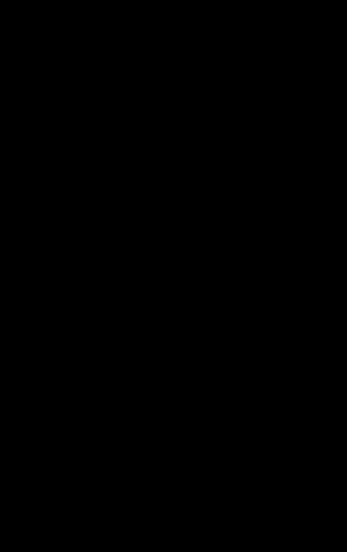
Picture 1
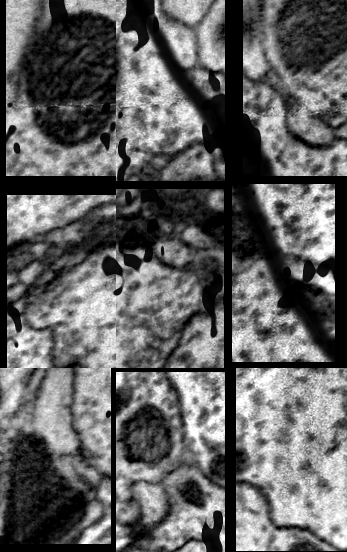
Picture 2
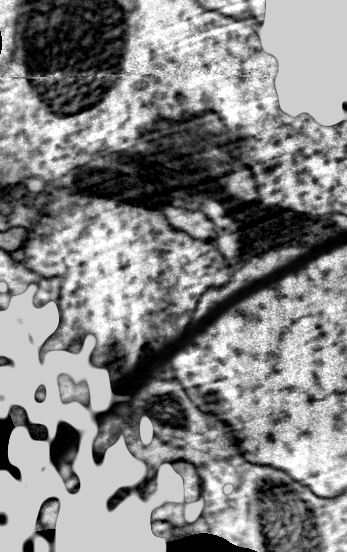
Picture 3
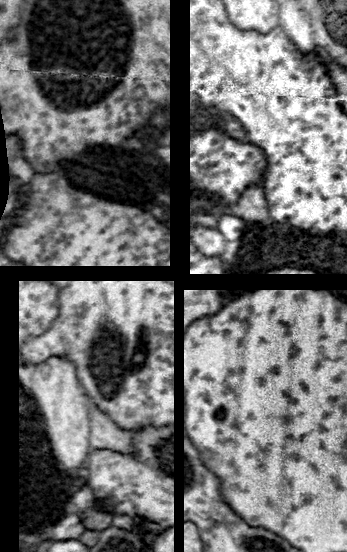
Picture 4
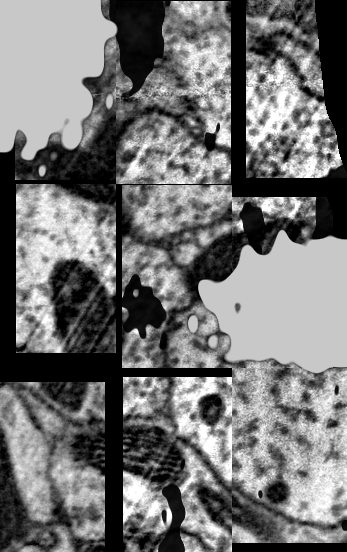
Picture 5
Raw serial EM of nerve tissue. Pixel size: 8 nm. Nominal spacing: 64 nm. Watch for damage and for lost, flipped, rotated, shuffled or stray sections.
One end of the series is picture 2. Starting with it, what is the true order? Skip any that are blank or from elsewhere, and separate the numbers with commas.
2, 3, 4, 5

